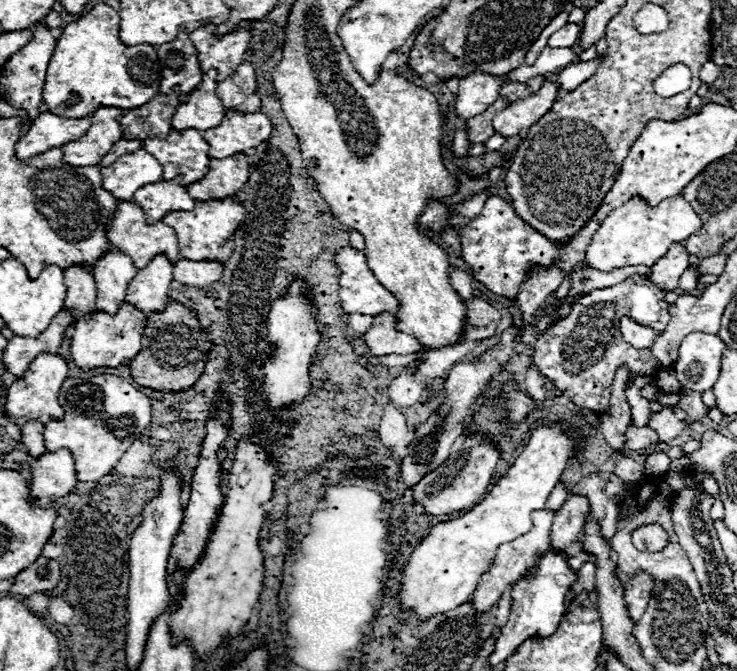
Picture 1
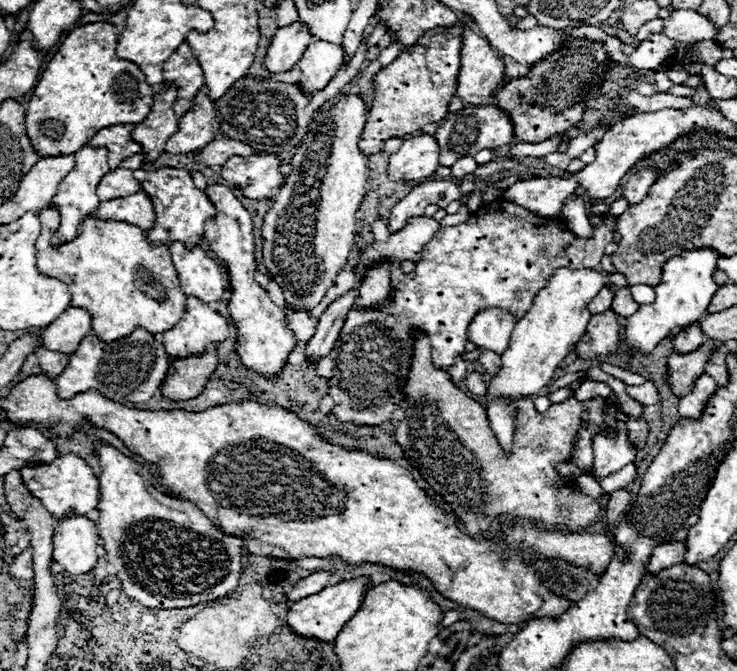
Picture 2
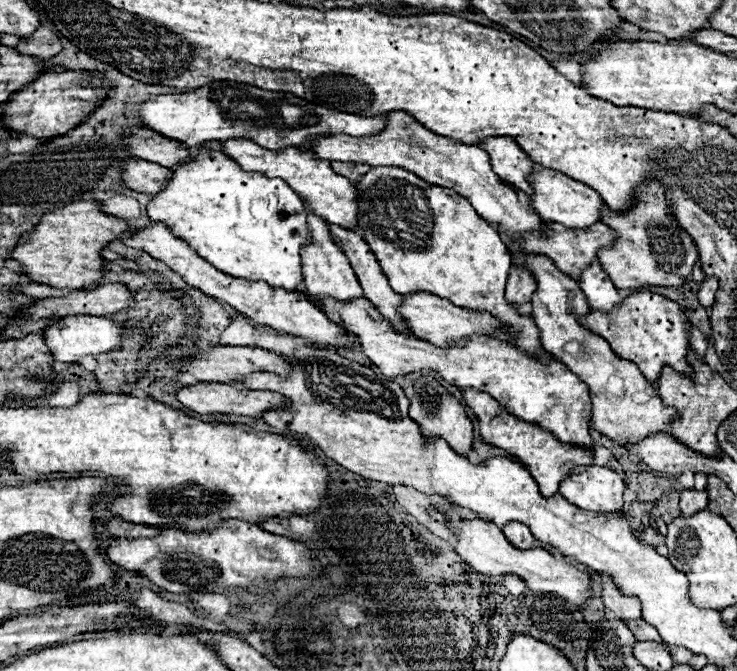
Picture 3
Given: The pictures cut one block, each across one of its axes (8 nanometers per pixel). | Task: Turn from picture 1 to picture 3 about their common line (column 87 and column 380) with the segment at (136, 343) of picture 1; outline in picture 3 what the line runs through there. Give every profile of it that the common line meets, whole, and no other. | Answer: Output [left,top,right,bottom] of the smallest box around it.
[322,300,592,448]

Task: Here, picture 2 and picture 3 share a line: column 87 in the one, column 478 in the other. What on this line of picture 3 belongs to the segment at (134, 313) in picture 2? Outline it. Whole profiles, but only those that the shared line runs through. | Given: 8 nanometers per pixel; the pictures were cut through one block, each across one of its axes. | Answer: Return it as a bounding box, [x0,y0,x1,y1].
[356,166,548,356]

